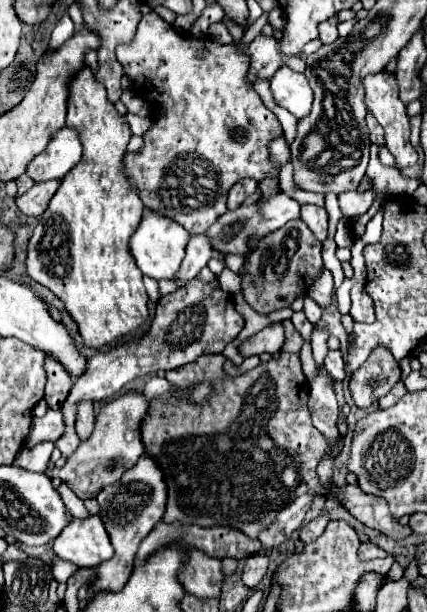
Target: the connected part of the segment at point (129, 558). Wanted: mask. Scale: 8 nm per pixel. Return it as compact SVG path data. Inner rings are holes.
M142 454L138 458L138 464L134 464L134 468L126 470L122 474L122 480L118 480L118 484L106 486L96 496L96 500L100 504L100 518L102 518L102 522L106 526L106 532L110 534L110 540L112 540L112 546L114 546L116 554L114 554L112 560L106 560L106 562L102 562L98 566L98 582L90 588L88 596L92 596L96 590L116 592L130 578L132 568L134 568L134 554L138 550L140 540L164 516L164 508L166 508L166 482L164 482L164 474L158 468L158 464L154 464L152 456Z

